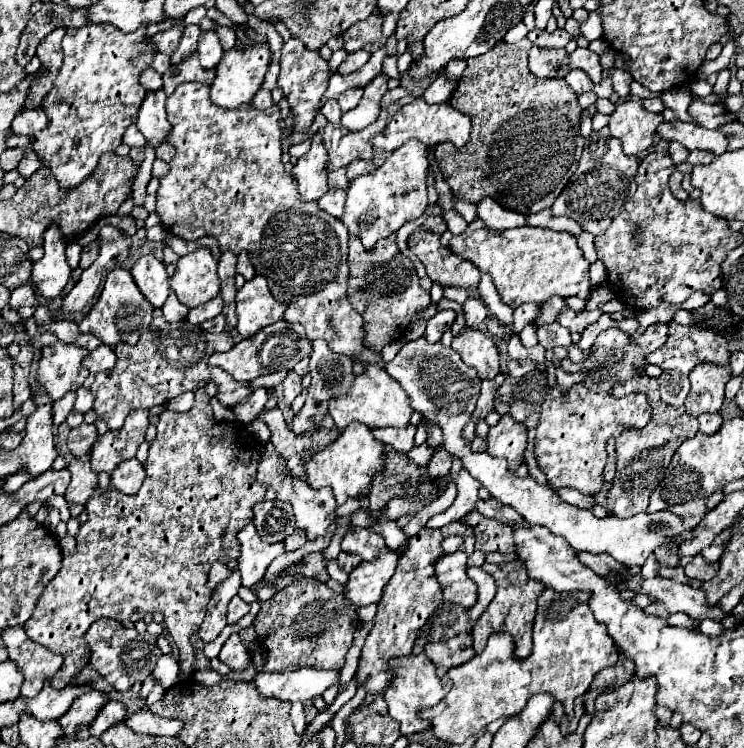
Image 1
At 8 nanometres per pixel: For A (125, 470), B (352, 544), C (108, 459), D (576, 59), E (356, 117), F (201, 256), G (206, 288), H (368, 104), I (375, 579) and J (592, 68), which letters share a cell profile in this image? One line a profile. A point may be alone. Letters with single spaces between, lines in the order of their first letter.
A
B
C
D J
E H
F G
I

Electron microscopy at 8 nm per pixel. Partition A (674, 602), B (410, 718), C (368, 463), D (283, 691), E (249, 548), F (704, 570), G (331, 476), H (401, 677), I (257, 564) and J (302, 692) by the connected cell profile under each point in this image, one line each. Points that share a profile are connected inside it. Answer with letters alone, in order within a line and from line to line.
A
B H
C G
D J
E I
F

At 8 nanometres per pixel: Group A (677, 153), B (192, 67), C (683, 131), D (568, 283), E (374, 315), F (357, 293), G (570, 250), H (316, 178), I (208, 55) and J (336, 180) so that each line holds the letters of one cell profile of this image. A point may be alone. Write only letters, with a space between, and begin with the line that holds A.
A
B
C
D G
E F
H
I
J

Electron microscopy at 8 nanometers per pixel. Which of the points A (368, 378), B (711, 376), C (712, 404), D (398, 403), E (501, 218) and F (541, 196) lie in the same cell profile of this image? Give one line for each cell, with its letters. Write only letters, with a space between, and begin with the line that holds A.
A D
B C
E
F

